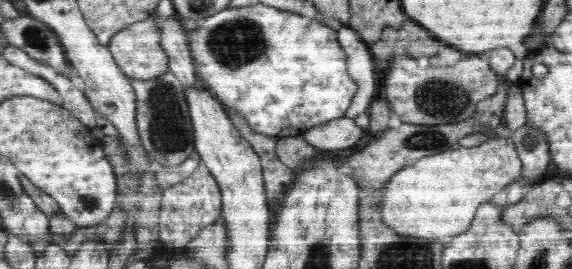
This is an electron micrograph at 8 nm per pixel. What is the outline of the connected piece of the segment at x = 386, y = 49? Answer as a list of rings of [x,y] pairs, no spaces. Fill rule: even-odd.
[[[407,18],[399,28],[385,24],[379,41],[370,45],[370,51],[377,65],[378,84],[382,80],[383,71],[389,61],[403,50],[416,58],[425,60],[439,51],[439,41],[435,41],[429,29],[422,27],[413,18]]]

